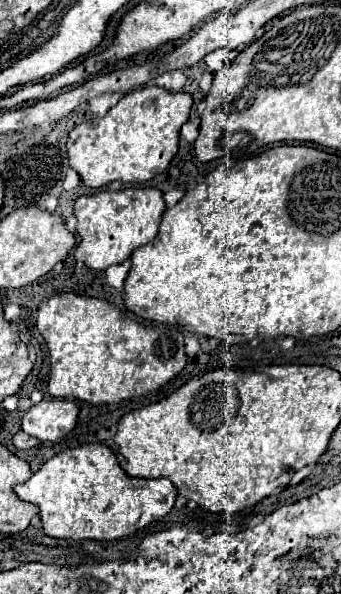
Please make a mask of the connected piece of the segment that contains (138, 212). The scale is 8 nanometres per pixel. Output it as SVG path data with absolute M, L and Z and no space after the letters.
M123 188L117 192L97 192L79 196L75 200L75 218L79 244L75 258L91 270L105 270L113 264L125 262L133 250L149 244L159 230L161 216L165 212L163 194L157 188Z

